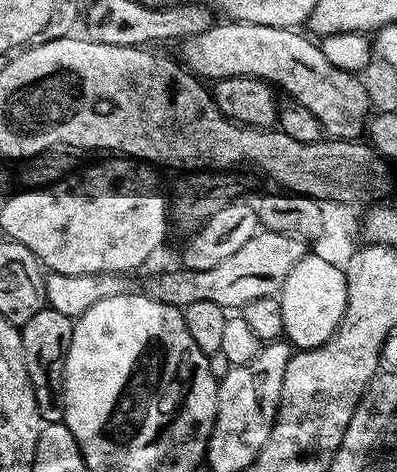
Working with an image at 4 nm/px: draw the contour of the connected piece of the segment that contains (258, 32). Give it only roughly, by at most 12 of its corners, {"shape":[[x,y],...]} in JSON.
{"shape":[[220,20],[183,39],[201,80],[280,78],[325,135],[355,139],[365,79],[307,33]]}

